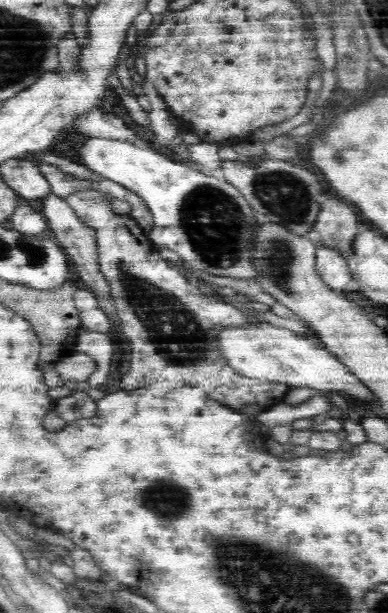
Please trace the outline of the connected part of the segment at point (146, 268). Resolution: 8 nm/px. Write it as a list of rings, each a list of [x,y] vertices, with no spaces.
[[[82,190],[65,200],[82,221],[97,231],[100,270],[110,284],[123,321],[121,337],[128,349],[127,367],[117,380],[121,389],[130,392],[162,380],[196,386],[207,393],[208,399],[243,416],[257,416],[282,402],[292,385],[244,377],[222,359],[218,335],[224,329],[250,327],[260,322],[234,305],[204,295],[196,283],[180,273],[182,269],[160,257],[160,249],[132,216],[115,214],[110,204],[100,202],[98,197],[100,192],[96,190]]]

